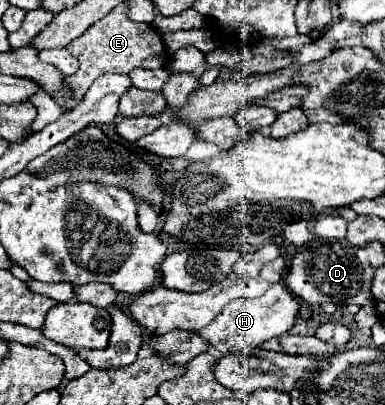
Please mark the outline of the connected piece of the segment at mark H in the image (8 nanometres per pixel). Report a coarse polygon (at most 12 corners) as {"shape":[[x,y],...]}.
{"shape":[[273,283],[233,299],[199,335],[239,353],[287,333],[299,301]]}

